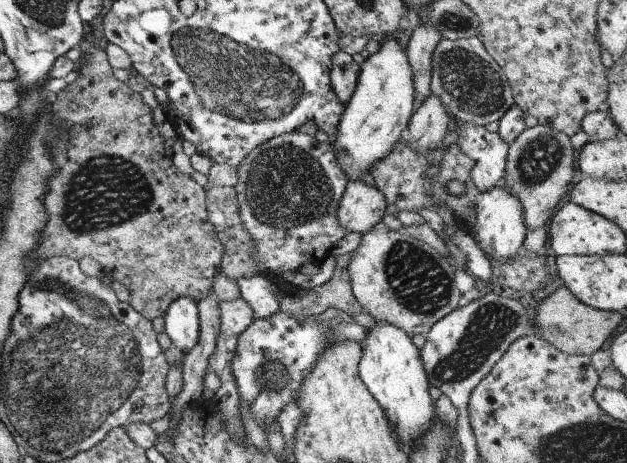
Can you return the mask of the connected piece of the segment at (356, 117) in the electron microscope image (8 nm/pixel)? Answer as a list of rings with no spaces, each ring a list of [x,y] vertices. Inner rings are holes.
[[[405,25],[391,35],[385,35],[376,53],[365,54],[355,91],[341,115],[332,147],[348,181],[359,180],[363,173],[369,172],[375,161],[387,157],[393,151],[393,145],[405,136],[414,112],[413,69],[407,59],[407,45],[399,43],[402,31],[406,31]]]

